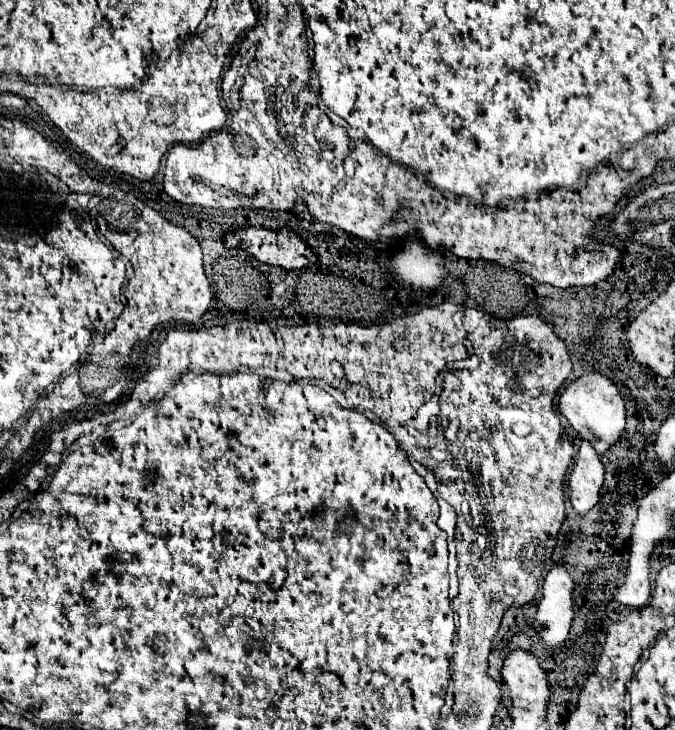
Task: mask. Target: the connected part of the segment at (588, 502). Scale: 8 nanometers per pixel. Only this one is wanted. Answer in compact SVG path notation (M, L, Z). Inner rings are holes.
M581 442L575 466L569 474L569 500L579 516L585 516L597 502L603 486L603 464L589 442Z

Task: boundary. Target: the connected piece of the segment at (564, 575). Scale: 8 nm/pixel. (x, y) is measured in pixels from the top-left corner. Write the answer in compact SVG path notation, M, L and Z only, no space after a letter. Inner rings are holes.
M557 564L545 578L543 596L535 616L535 628L549 648L559 646L573 622L573 578L569 576L565 564Z

